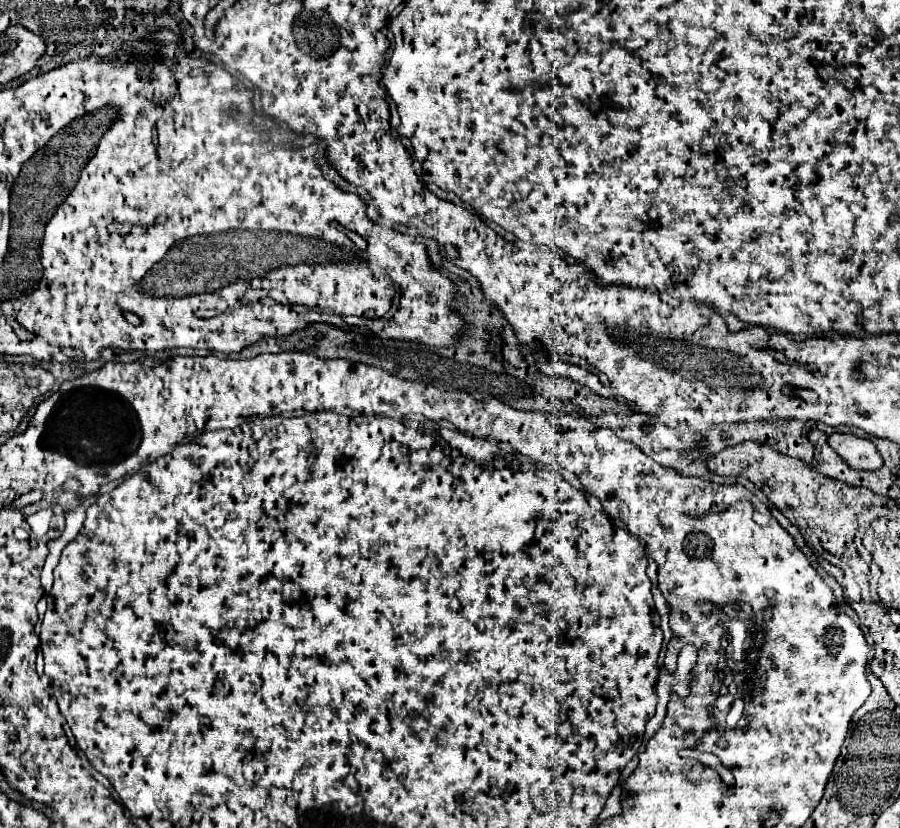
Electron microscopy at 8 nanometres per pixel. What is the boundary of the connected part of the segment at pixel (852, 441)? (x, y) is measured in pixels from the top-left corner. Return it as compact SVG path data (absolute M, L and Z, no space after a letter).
M831 433L829 445L853 467L853 469L879 469L883 459L873 441L851 435L851 433Z

